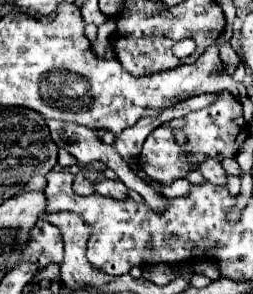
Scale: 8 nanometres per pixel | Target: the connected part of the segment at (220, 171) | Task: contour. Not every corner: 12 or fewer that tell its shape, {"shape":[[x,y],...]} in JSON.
{"shape":[[216,159],[196,165],[212,185],[226,187],[228,173]]}

